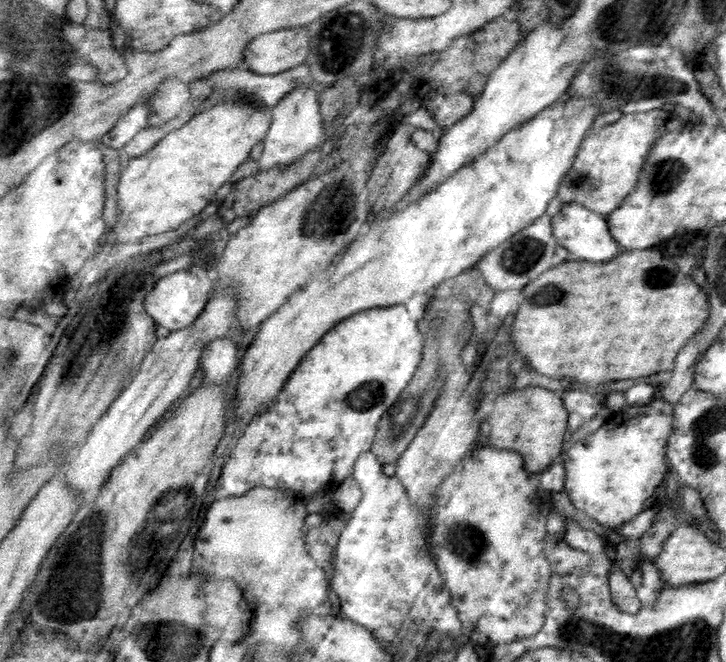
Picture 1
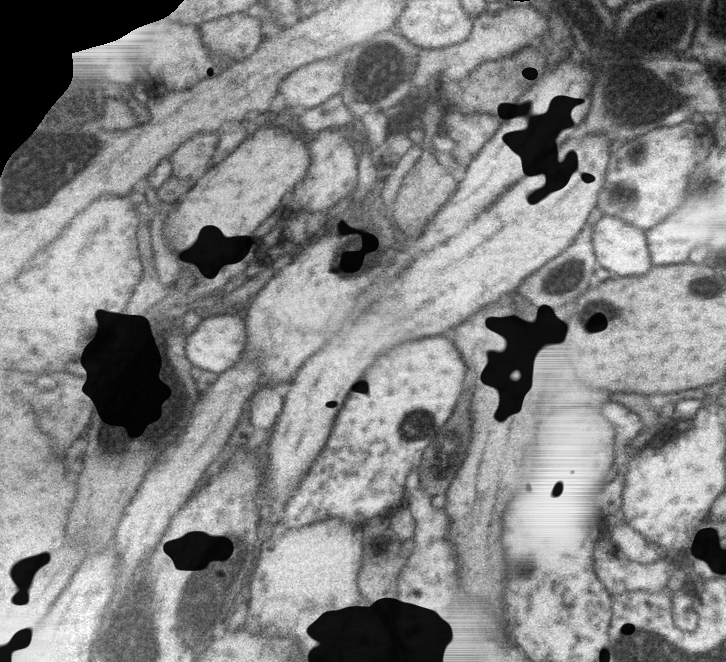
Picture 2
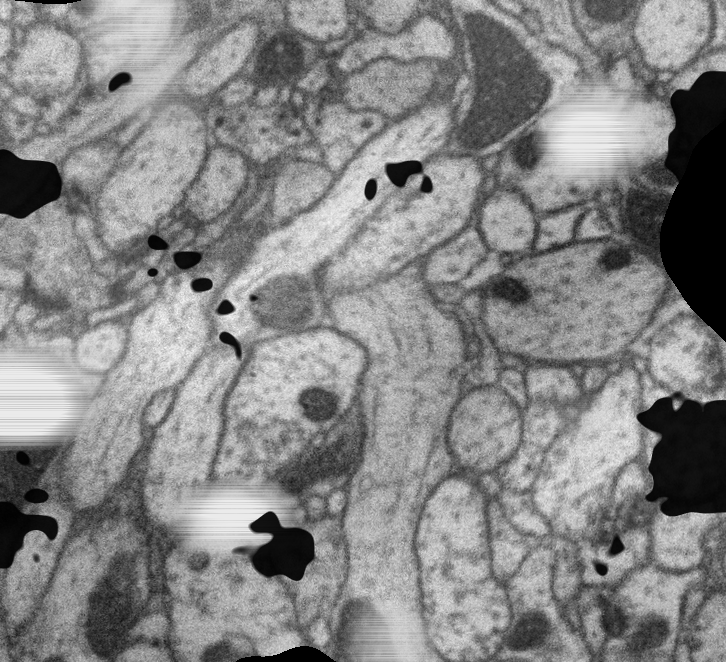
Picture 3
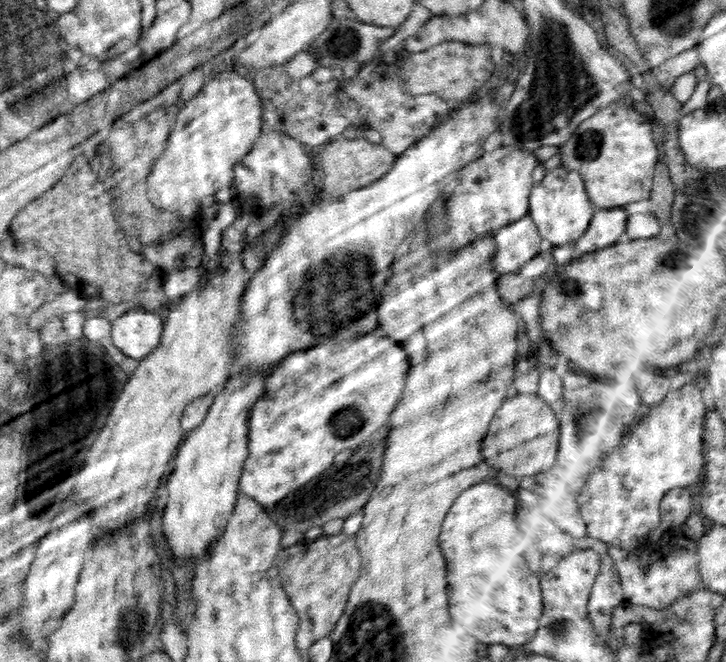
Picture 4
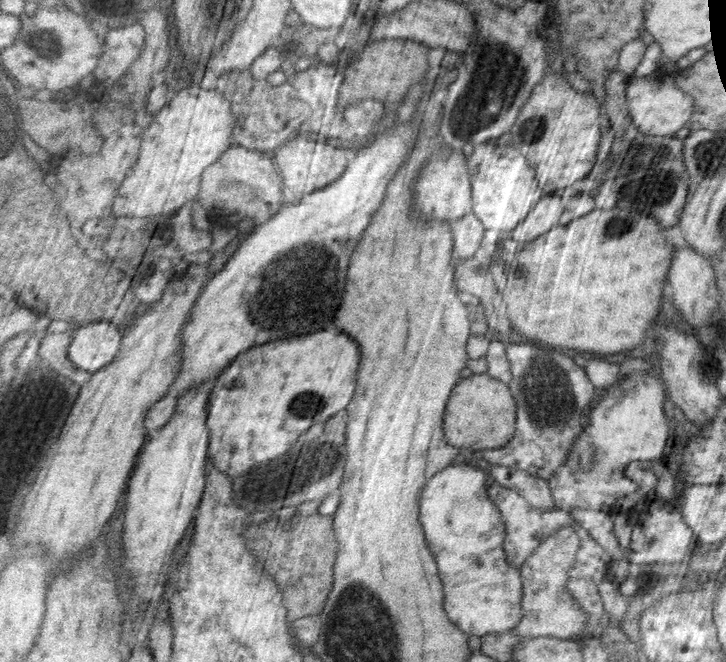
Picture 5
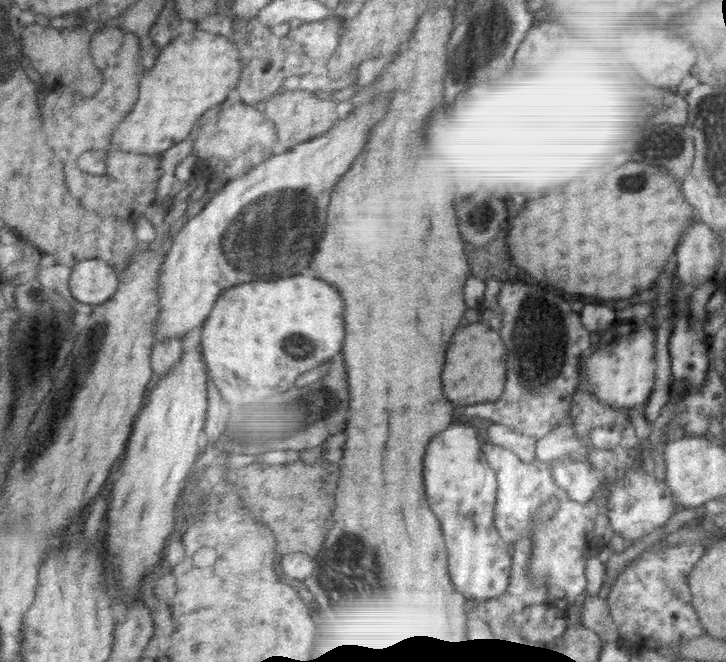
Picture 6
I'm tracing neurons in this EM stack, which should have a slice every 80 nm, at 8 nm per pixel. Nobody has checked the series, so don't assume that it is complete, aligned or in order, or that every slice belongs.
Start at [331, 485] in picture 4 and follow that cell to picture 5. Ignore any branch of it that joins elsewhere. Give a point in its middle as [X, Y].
[310, 472]

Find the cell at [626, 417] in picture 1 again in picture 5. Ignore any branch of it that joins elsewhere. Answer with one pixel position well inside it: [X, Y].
[634, 426]

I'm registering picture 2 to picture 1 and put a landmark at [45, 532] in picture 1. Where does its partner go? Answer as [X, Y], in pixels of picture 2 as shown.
[102, 583]

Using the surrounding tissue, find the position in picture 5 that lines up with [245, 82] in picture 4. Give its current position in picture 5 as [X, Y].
[206, 96]

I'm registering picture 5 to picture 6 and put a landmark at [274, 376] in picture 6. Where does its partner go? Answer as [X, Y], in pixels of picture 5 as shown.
[274, 434]

